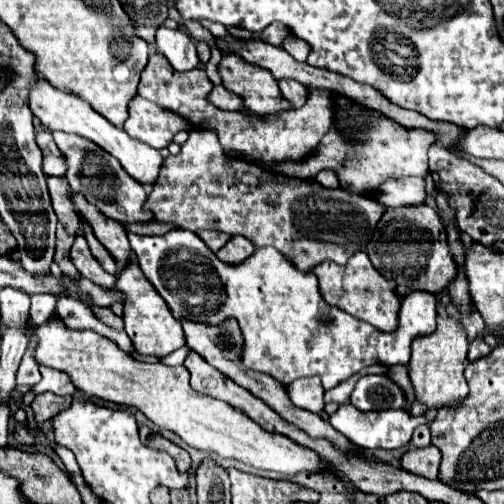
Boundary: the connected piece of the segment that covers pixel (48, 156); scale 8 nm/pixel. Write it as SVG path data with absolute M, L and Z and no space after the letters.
M39 131L37 133L37 145L43 153L43 171L45 171L45 175L63 177L65 175L65 157L57 149L51 131Z

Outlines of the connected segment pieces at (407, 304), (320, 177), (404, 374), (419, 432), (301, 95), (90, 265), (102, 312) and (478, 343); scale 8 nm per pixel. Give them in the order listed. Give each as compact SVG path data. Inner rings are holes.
M173 229L159 237L129 233L129 243L133 247L133 253L137 255L141 271L151 281L155 291L167 301L175 317L185 317L189 321L201 323L221 323L229 317L235 317L245 337L243 365L253 371L261 371L275 377L285 387L299 377L319 375L323 381L323 389L329 391L365 367L407 365L411 357L411 341L417 335L427 335L435 329L437 301L431 293L409 293L401 303L399 327L393 333L383 333L379 329L371 329L369 323L359 321L337 307L327 305L319 293L317 277L313 273L297 269L289 261L289 257L285 257L273 247L257 247L253 255L247 257L247 261L229 265L217 259L217 255L193 231L185 229Z
M331 169L319 171L319 173L313 177L313 181L317 181L317 183L319 183L321 187L325 187L325 189L337 189L337 187L341 187L341 181L339 181L337 173L331 171Z
M389 367L387 375L389 375L389 379L397 381L397 385L401 385L401 389L405 389L405 411L409 411L409 407L415 399L415 393L413 393L413 385L409 381L407 367Z
M419 425L419 427L415 429L415 433L413 433L411 443L413 443L415 447L427 447L427 445L431 445L431 433L429 433L429 427L427 427L427 425Z
M293 79L279 81L279 89L281 89L283 97L285 97L293 107L301 107L301 105L305 105L307 89L305 89L305 85L301 85L299 81L293 81Z
M83 235L75 237L75 243L71 247L71 259L75 263L75 267L79 269L79 273L83 277L87 277L89 281L105 287L105 289L113 289L115 287L115 275L109 275L105 269L101 269L99 261L89 253L89 245L85 241Z
M93 307L93 313L103 321L107 323L109 327L115 327L115 329L123 329L123 319L117 317L111 309L101 309L101 307Z
M477 337L475 341L471 341L471 343L469 343L469 361L477 361L477 359L481 359L481 357L489 355L491 351L493 351L493 347L491 347L491 345L487 345L481 337Z

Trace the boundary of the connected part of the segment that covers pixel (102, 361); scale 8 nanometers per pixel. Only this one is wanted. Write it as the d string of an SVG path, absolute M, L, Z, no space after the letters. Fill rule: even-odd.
M51 319L41 327L33 327L33 323L29 321L25 325L25 331L29 337L31 333L37 333L37 363L65 371L71 377L73 385L87 397L137 407L155 425L177 433L185 443L195 449L215 451L221 457L239 459L257 469L269 469L289 475L319 473L331 477L325 461L317 457L317 453L313 453L311 449L305 449L283 435L261 429L253 419L224 401L197 393L189 385L189 373L183 365L167 367L163 363L135 361L107 337L93 331L69 331L61 319ZM185 409L191 409L191 413L185 413Z

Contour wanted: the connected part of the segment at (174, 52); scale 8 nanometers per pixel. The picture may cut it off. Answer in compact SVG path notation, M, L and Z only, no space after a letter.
M159 27L157 29L157 49L169 59L175 71L191 71L199 67L195 41L183 31Z

